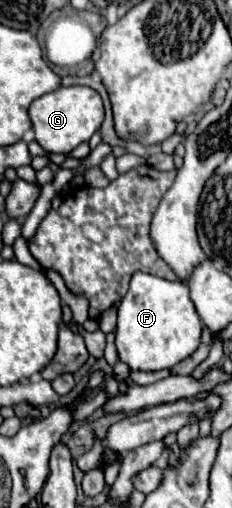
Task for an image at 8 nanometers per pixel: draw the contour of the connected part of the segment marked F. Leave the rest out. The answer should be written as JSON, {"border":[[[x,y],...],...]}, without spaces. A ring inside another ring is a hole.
{"border":[[[145,272],[133,274],[129,292],[119,304],[115,330],[115,346],[121,362],[125,362],[131,370],[141,372],[171,370],[199,348],[201,332],[203,324],[189,300],[189,288],[183,282],[169,282]]]}

